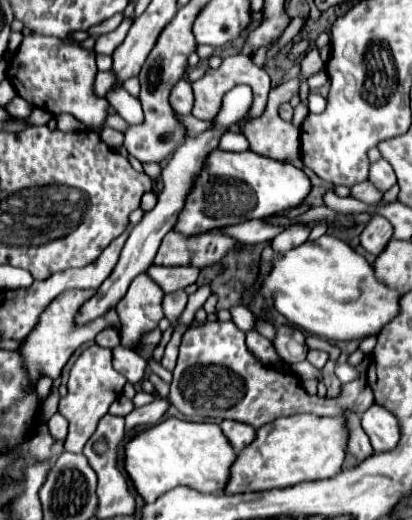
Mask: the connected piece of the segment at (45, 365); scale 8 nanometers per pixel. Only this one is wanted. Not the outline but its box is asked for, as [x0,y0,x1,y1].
[19,290,119,382]

